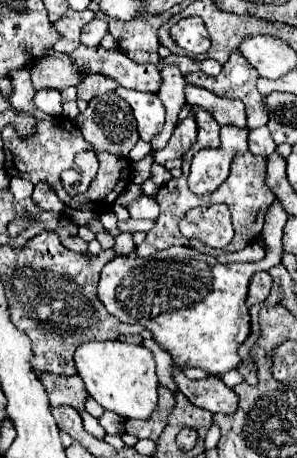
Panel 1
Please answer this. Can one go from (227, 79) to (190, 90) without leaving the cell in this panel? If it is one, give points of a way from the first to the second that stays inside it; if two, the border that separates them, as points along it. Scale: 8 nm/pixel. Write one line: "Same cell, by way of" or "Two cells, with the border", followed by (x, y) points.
Two cells, with the border (188, 84), (202, 87), (222, 98), (241, 100), (245, 106), (248, 130)

